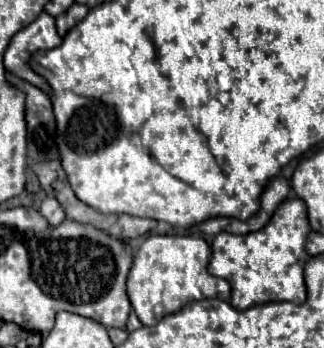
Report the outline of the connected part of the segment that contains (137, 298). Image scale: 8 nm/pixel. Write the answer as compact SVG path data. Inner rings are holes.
M150 235L134 255L128 273L128 297L144 325L156 325L164 315L178 311L192 299L220 297L230 301L232 287L226 279L208 273L212 251L202 237L196 235Z

